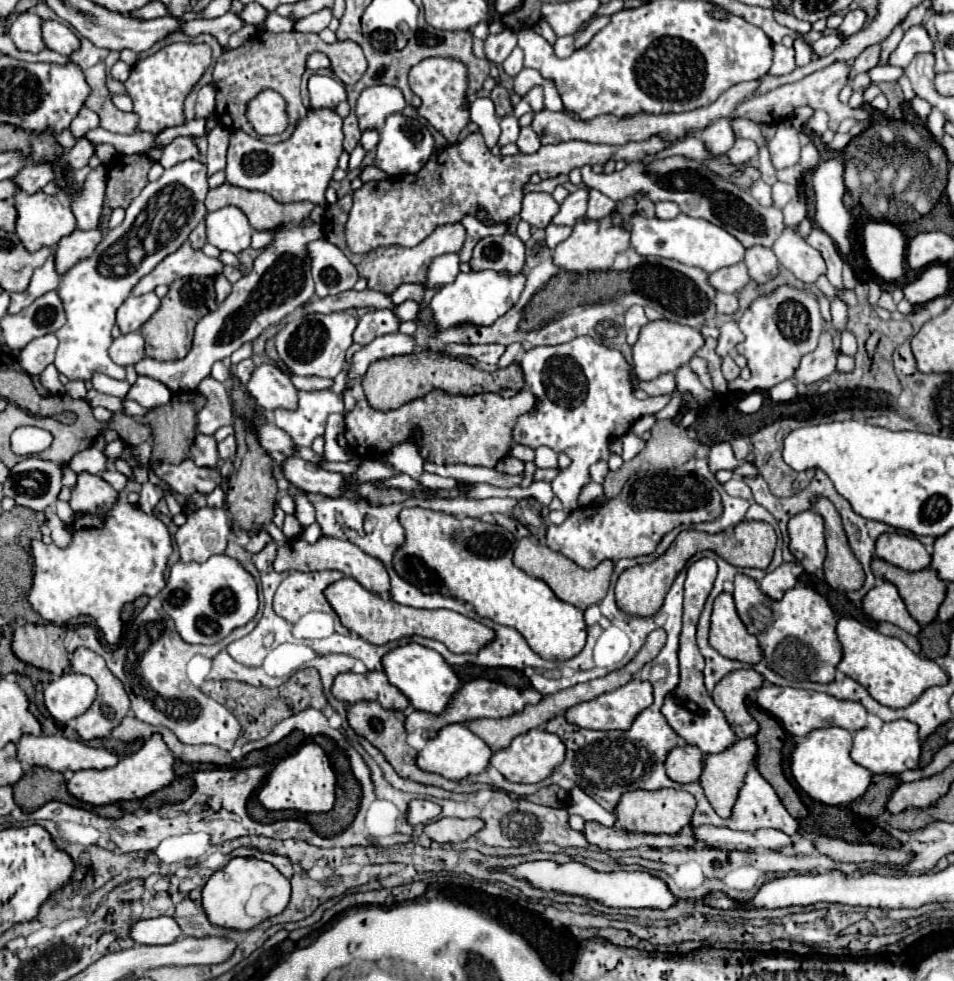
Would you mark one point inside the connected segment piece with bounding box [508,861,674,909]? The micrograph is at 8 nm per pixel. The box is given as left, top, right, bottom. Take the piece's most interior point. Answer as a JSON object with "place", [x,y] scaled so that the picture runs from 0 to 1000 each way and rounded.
{"place":[650,906]}

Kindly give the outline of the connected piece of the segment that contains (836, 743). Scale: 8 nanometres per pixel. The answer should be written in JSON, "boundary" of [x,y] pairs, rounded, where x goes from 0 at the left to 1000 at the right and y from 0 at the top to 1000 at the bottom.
{"boundary":[[[881,741],[855,743],[841,757],[834,759],[830,768],[830,790],[834,798],[855,817],[866,821],[889,821],[901,814],[914,798],[914,788],[904,780],[897,780],[891,772],[893,747]]]}

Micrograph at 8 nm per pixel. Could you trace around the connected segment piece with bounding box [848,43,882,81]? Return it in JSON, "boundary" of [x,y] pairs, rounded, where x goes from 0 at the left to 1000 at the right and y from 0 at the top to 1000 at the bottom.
{"boundary":[[[922,44],[908,48],[908,50],[895,60],[895,64],[893,64],[893,68],[891,68],[889,83],[893,83],[899,74],[906,74],[906,72],[918,68],[918,66],[920,66],[920,60],[922,60],[922,52],[925,52],[925,46],[922,46]]]}

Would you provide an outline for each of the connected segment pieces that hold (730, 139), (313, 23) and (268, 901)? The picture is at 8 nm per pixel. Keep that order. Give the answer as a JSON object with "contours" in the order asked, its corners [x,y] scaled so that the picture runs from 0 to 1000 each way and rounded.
{"contours":[[[[763,121],[746,125],[736,136],[736,144],[746,152],[746,156],[761,156],[763,150],[769,148],[769,136],[763,127]]],[[[340,9],[340,11],[333,11],[333,13],[327,13],[327,15],[323,15],[323,17],[312,19],[312,21],[308,23],[308,30],[310,30],[310,32],[317,32],[317,34],[321,34],[321,32],[335,34],[338,30],[344,28],[346,19],[348,19],[348,11]]],[[[245,874],[235,886],[226,888],[212,906],[212,927],[218,939],[245,949],[260,949],[296,931],[302,916],[304,898],[285,880],[268,874]]]]}

